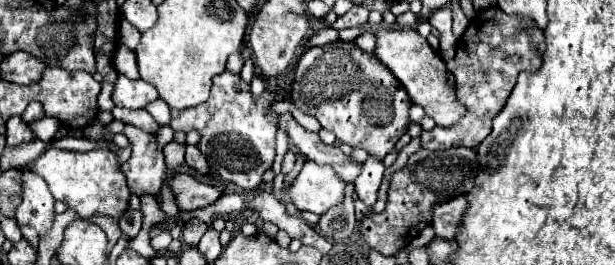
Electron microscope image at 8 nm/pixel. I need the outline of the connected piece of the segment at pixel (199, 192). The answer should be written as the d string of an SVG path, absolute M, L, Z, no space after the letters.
M177 174L171 180L171 190L179 210L197 210L219 200L221 192L215 186L195 180L191 174Z

